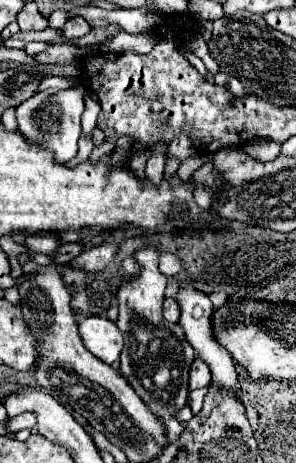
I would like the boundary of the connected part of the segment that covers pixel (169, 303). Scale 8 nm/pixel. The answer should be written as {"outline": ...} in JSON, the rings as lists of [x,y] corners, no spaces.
{"outline":[[[166,297],[166,299],[164,299],[162,313],[164,313],[164,319],[166,319],[166,321],[170,321],[170,323],[178,323],[178,317],[180,317],[180,307],[178,307],[176,299]]]}

